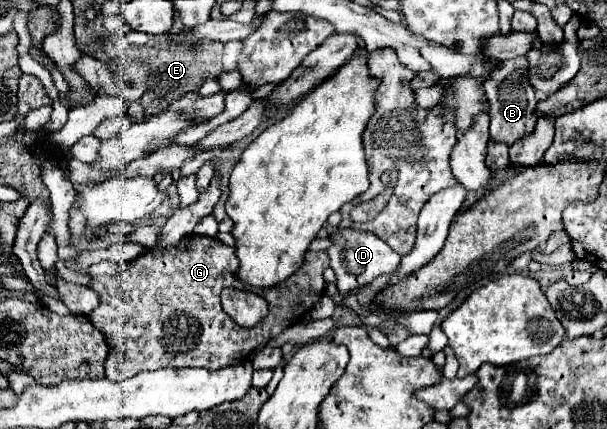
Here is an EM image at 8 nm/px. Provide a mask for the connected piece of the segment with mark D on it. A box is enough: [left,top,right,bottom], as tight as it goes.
[327,228,401,296]

